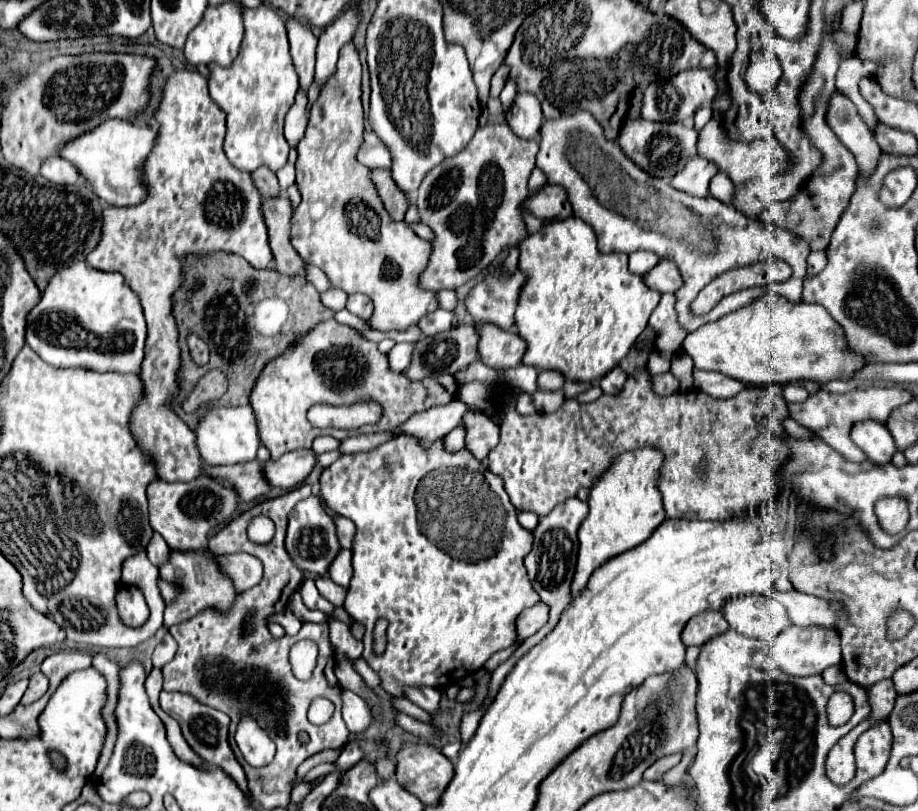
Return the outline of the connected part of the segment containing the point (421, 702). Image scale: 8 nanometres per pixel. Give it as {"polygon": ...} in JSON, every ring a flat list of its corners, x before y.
{"polygon":[[413,688,413,690,405,690,407,692,407,698,411,700,411,702,415,702,417,706,421,706,421,708,425,708,431,716,435,716,437,714,437,706,439,706,439,702,441,702,441,692,439,690,435,690,435,688]]}

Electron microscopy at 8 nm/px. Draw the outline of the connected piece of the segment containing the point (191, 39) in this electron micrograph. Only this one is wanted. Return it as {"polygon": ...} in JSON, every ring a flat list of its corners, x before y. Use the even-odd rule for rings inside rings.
{"polygon":[[233,2,213,6,205,10,203,20,191,30,185,42,185,58,189,64,219,64,219,66,231,66,241,50,243,40,243,20,241,20,241,8]]}

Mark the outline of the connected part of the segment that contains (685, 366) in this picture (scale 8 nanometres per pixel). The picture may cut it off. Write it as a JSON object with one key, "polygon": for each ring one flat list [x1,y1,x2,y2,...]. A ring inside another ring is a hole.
{"polygon":[[677,350,679,354,675,354,671,361,671,372,681,380,681,390,691,390,693,386,693,360,689,354,685,354,685,350]]}

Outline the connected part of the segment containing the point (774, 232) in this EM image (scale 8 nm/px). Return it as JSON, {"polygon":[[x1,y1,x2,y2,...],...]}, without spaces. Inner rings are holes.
{"polygon":[[579,110,571,116,563,116,557,120,545,120,541,126,541,144,539,144,539,154,537,154,537,168,543,170,543,174,547,176,549,184,559,184,567,190,569,194,569,204,573,208,573,216,581,218,583,222,587,222,597,236,597,248,605,254,609,252,635,252,635,250,653,250,655,254,661,254,661,258,669,258,671,262,677,262,677,268,681,270,681,278,683,278,683,286,675,292,675,310,677,310,677,320,679,324,691,334,693,330,715,322,717,318,723,318,725,314,731,314,751,302,755,302,757,298,761,298,763,294,767,294,765,288,751,288,751,290,743,290,731,296,725,296,709,314,705,316,693,316,689,312,689,304,693,302,693,298,717,276,735,270,735,268,743,268,743,266,753,266,759,262,767,262,771,258,781,258,783,262,787,262,793,270,793,276,781,284,775,286,775,292,779,292,783,298,787,298,789,302,799,304,801,298,801,290,803,290,803,276,807,272,807,256,809,256,809,246,803,238,797,238,795,234,791,234,789,230,783,230,779,226,767,224,759,218,747,218,741,212,737,212,733,206,715,200,713,196,709,198,693,198,691,194,685,194,681,190,671,190,665,182,649,176,647,172,639,170,619,148,617,142,609,142,603,136,601,126,597,124,597,120,593,118,593,114],[575,132,585,132,591,134,591,138,597,142,597,146,601,146,601,150,607,154,609,160,619,162,619,166,623,168,623,172,633,178,635,182,647,182,653,184,655,190,659,188,661,192,671,194,673,192,673,212,659,212,659,216,663,216,663,228,659,230,643,230,639,224,635,224,633,220,617,214,617,212,607,212,605,206,601,206,587,182,581,178,581,174,573,168,573,164,567,160,567,150,571,144,571,138]]}

